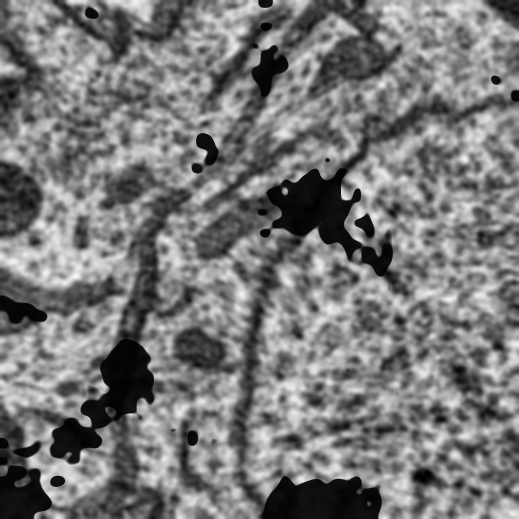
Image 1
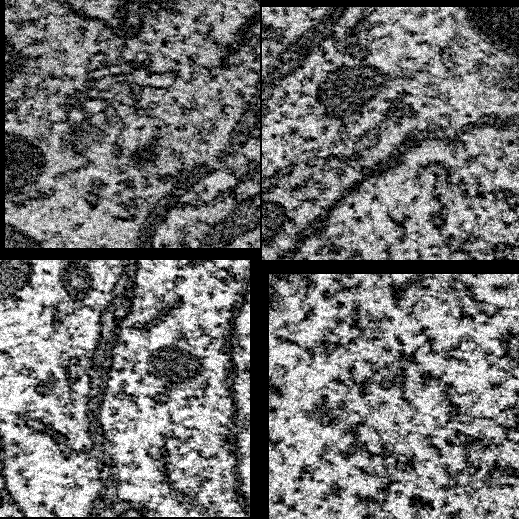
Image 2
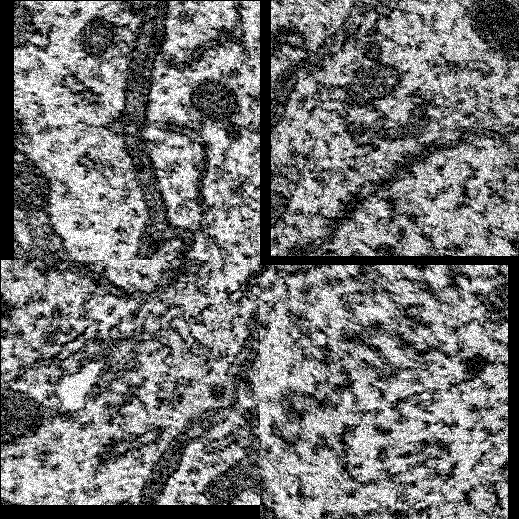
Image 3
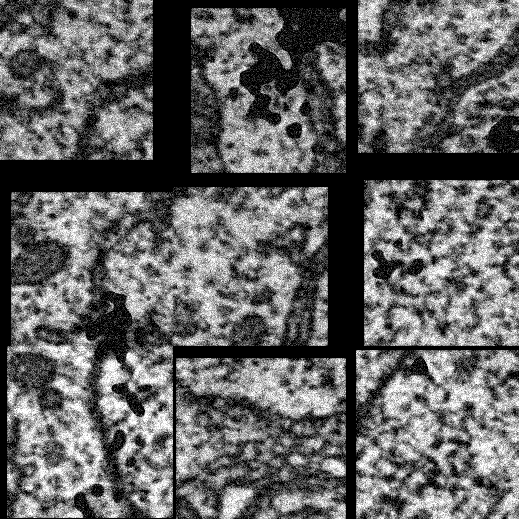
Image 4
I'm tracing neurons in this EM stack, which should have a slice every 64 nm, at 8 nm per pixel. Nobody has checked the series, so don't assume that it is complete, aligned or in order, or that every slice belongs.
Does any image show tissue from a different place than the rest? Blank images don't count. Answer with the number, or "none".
none

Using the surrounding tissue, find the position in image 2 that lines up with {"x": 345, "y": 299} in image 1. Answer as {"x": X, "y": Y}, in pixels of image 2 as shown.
{"x": 343, "y": 304}

